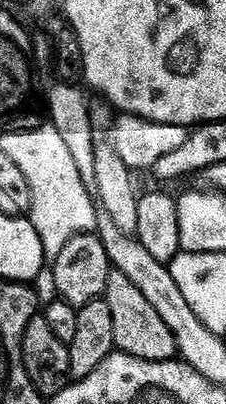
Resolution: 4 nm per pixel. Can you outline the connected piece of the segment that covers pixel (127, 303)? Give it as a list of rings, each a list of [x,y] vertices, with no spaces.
[[[112,270],[110,281],[106,285],[102,298],[109,303],[111,320],[114,321],[114,341],[117,352],[155,363],[166,363],[177,358],[174,333],[166,329],[166,321],[158,317],[154,305],[150,305],[150,301],[142,297],[138,285],[134,285],[130,277],[126,277],[126,273]]]

